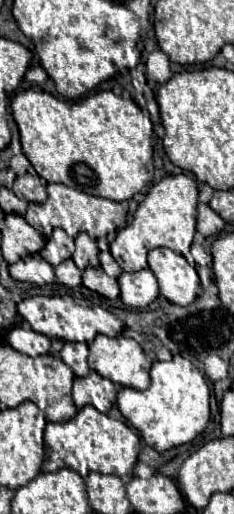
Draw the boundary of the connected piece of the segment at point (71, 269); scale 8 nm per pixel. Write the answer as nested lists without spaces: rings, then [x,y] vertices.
[[[67,259],[67,261],[63,261],[55,267],[55,277],[57,277],[55,281],[59,285],[65,285],[65,287],[71,287],[71,289],[81,285],[81,271],[77,269],[77,265],[71,259]]]

